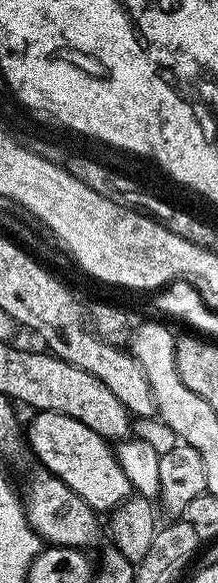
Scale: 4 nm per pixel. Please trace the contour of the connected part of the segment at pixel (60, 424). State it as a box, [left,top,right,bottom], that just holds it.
[27,411,133,512]

